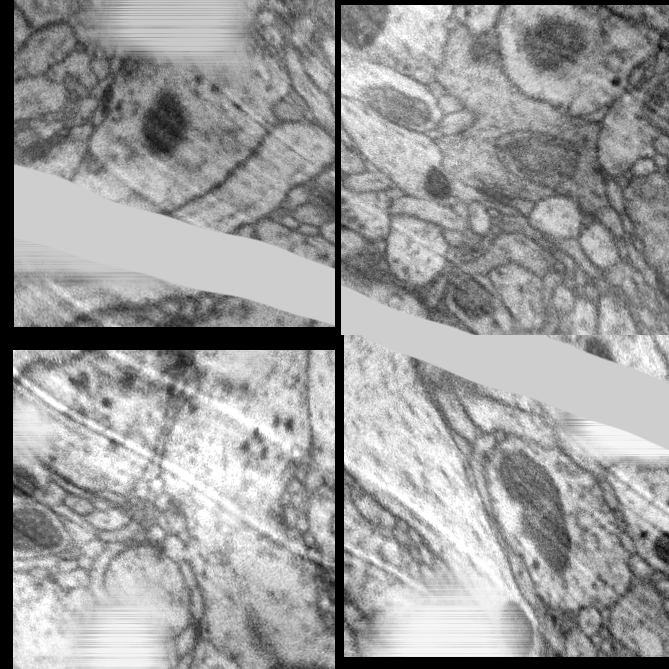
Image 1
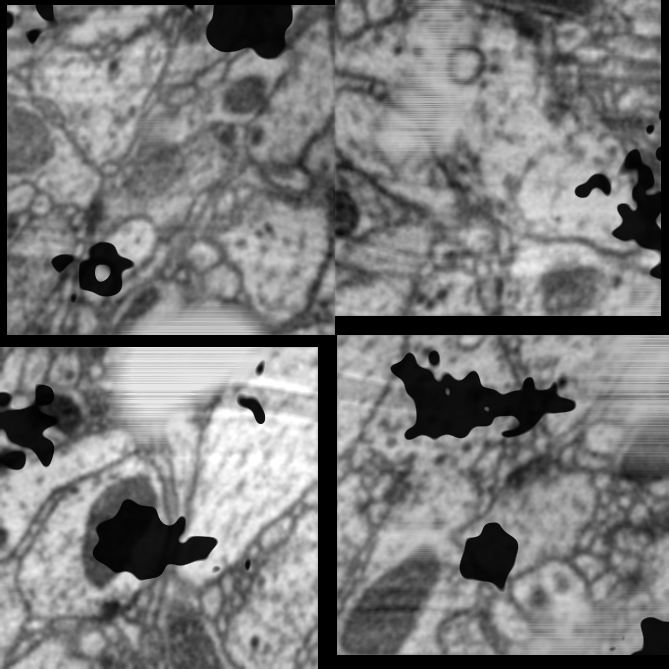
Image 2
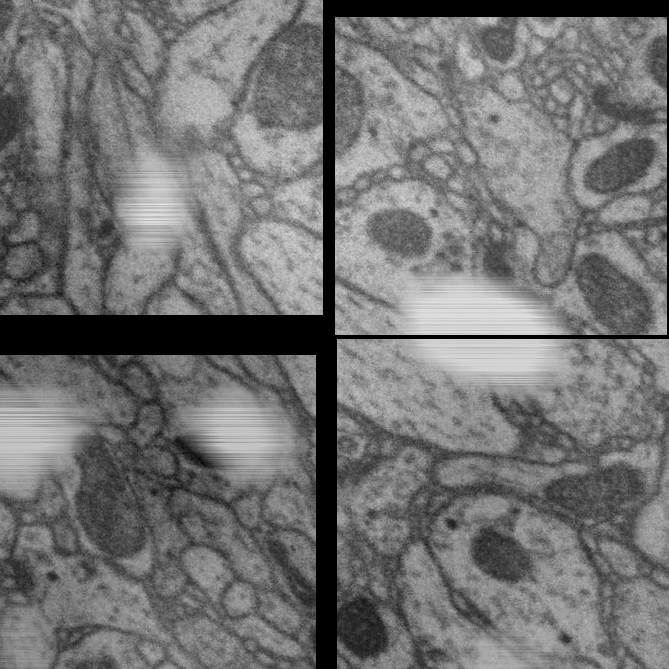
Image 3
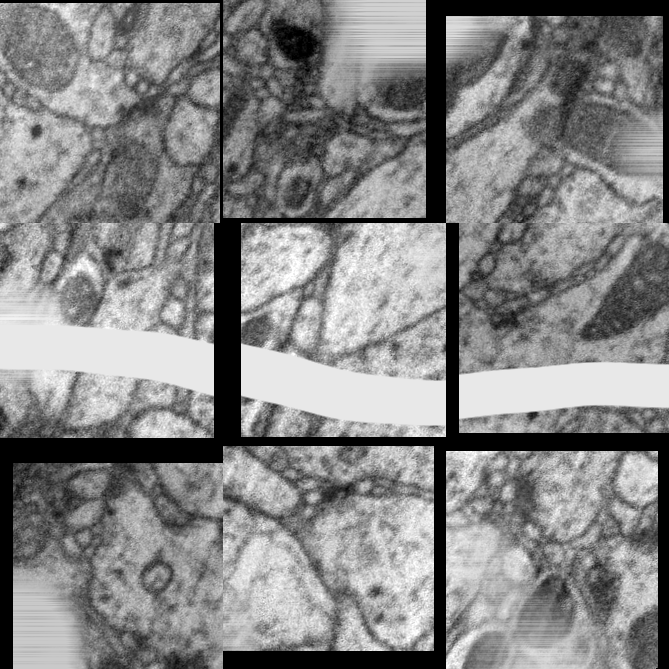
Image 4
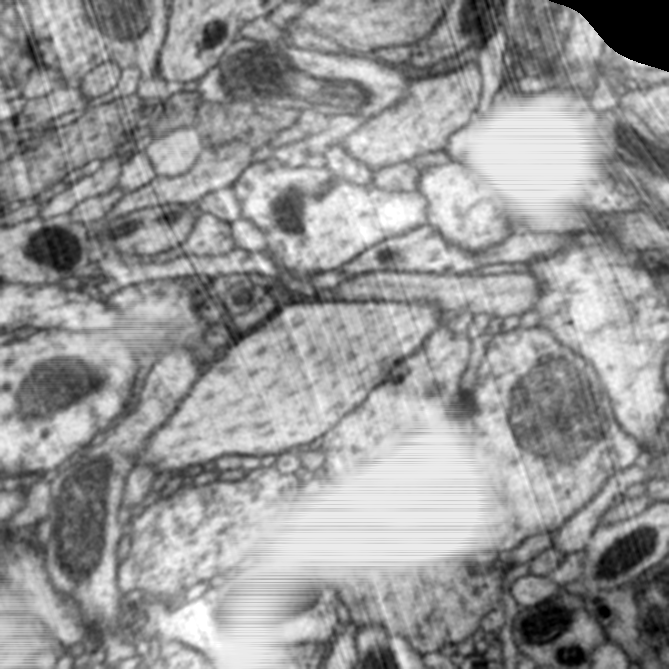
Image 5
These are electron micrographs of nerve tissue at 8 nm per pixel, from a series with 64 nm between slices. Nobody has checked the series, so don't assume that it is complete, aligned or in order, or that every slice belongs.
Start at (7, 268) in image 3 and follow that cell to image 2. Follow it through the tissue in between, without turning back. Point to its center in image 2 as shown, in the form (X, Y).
(351, 21)

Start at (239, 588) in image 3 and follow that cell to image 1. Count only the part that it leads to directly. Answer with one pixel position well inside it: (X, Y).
(599, 246)

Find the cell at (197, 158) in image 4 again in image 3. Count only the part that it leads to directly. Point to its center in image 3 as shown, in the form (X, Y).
(210, 569)

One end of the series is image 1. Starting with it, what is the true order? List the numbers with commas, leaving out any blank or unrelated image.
1, 4, 2, 5, 3

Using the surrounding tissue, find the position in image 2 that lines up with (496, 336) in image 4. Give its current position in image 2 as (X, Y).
(414, 461)

